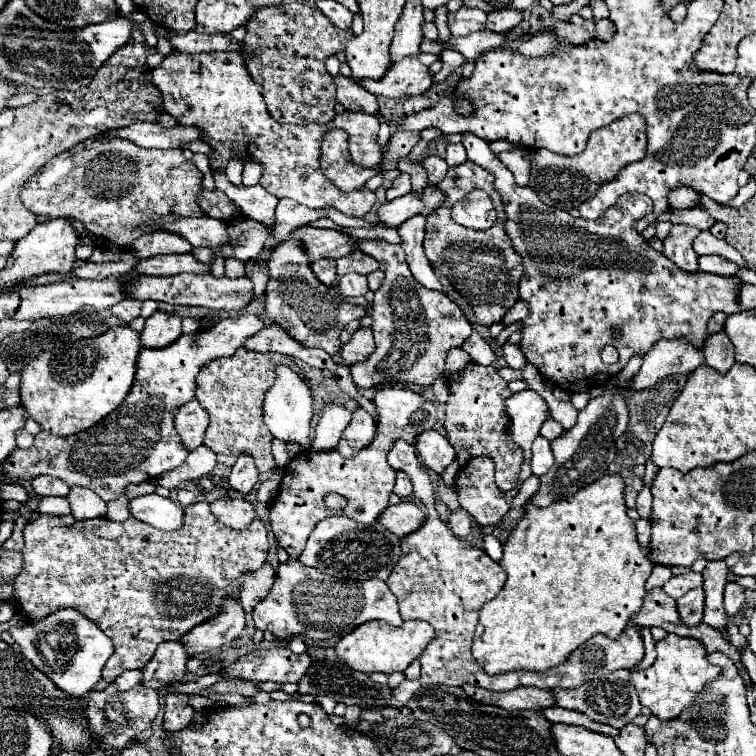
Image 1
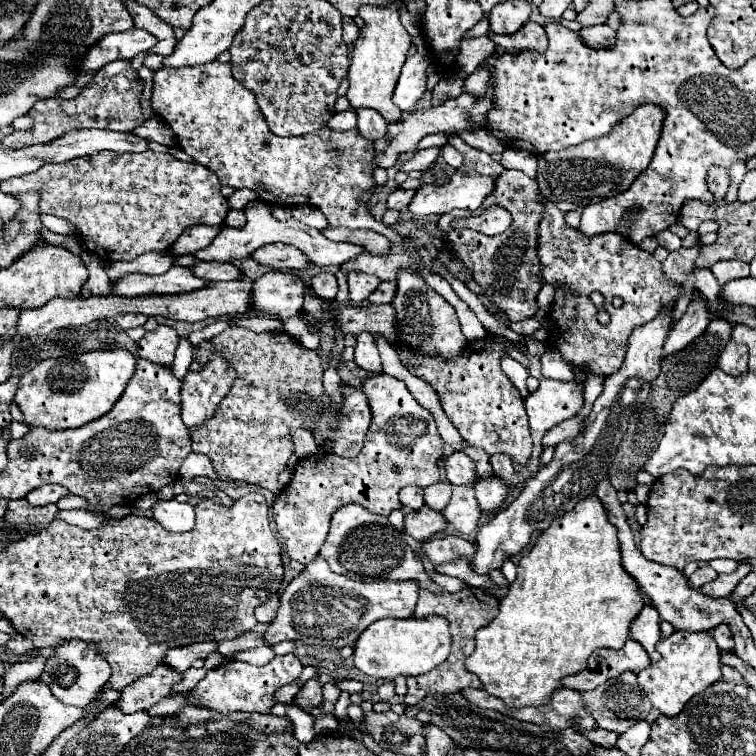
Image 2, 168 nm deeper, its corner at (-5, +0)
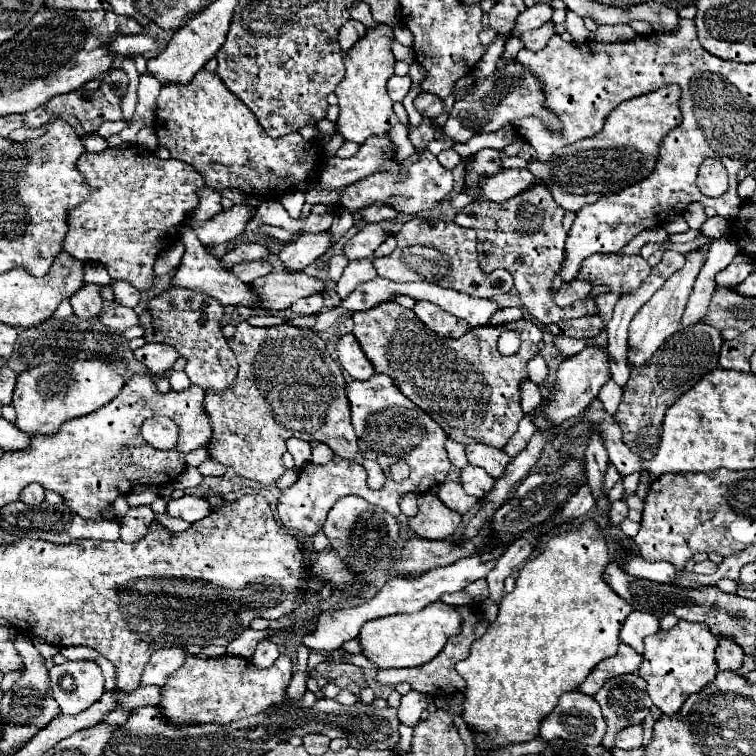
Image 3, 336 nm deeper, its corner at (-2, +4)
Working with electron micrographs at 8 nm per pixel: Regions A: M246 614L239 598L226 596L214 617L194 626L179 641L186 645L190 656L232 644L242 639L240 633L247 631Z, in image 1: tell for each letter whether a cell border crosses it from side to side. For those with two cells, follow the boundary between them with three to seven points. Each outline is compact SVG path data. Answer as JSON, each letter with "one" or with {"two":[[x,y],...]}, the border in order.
{"A":"one"}

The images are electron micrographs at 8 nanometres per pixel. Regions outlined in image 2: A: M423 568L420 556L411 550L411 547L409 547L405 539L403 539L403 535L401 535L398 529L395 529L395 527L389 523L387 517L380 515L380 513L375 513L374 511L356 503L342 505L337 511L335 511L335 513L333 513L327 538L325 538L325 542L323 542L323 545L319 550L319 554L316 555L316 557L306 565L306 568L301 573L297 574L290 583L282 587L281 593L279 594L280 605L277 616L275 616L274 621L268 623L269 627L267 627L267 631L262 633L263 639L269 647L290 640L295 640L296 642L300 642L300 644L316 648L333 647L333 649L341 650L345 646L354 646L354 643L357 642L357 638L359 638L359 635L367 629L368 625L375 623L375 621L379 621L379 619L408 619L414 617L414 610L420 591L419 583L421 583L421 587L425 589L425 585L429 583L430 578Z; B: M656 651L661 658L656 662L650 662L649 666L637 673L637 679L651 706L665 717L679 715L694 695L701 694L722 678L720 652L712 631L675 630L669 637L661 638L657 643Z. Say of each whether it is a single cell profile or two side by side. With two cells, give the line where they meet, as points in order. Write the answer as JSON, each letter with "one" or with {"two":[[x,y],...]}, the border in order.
{"A":{"two":[[318,554],[336,574],[341,574],[355,580],[413,579],[419,582]]},"B":"one"}

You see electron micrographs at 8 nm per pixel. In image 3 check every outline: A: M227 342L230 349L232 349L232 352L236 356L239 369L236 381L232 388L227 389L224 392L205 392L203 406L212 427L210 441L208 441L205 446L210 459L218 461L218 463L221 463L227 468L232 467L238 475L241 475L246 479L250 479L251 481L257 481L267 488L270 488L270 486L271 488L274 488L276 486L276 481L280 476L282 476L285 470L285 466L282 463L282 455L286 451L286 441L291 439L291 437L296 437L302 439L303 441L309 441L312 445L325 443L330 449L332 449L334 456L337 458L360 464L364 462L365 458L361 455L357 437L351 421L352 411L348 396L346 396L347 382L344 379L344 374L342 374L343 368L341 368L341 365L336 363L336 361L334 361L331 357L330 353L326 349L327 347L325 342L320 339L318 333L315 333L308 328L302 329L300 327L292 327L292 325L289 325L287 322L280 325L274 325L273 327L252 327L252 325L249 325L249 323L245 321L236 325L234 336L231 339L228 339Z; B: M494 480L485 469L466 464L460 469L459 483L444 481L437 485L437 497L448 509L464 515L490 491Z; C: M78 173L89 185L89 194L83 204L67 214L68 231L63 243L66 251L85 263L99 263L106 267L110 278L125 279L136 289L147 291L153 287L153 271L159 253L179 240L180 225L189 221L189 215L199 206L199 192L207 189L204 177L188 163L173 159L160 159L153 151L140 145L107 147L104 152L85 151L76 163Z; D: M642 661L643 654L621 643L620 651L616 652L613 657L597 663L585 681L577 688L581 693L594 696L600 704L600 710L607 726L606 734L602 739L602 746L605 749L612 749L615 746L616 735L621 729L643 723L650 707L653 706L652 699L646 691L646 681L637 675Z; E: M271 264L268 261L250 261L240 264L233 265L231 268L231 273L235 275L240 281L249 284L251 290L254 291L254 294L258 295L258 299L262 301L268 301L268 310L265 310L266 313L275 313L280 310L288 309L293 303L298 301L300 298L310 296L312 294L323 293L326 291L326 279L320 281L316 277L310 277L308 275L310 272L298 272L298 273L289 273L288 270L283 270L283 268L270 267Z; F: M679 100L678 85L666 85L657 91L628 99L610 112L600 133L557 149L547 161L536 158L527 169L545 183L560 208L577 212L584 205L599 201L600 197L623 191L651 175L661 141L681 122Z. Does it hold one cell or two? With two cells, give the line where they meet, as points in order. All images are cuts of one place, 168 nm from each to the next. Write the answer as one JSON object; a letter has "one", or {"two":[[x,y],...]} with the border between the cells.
{"A":"one","B":{"two":[[459,482],[466,492],[479,499]]},"C":"one","D":{"two":[[636,674],[634,672],[625,672],[611,676],[594,695]]},"E":{"two":[[274,268],[266,275],[258,276],[248,283]]},"F":"one"}

